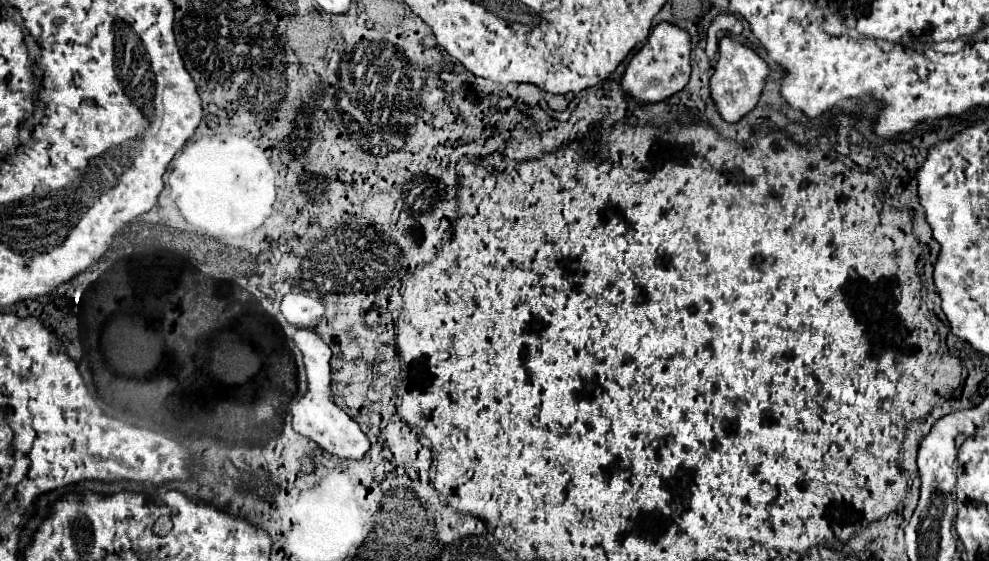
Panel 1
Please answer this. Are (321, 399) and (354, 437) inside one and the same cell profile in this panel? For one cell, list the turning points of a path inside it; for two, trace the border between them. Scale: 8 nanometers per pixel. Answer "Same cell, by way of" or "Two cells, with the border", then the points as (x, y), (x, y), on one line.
Same cell, by way of (336, 432)

